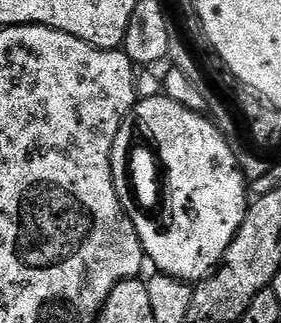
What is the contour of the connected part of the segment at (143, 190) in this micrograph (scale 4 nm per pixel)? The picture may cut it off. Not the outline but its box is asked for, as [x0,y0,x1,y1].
[112,95,250,283]

